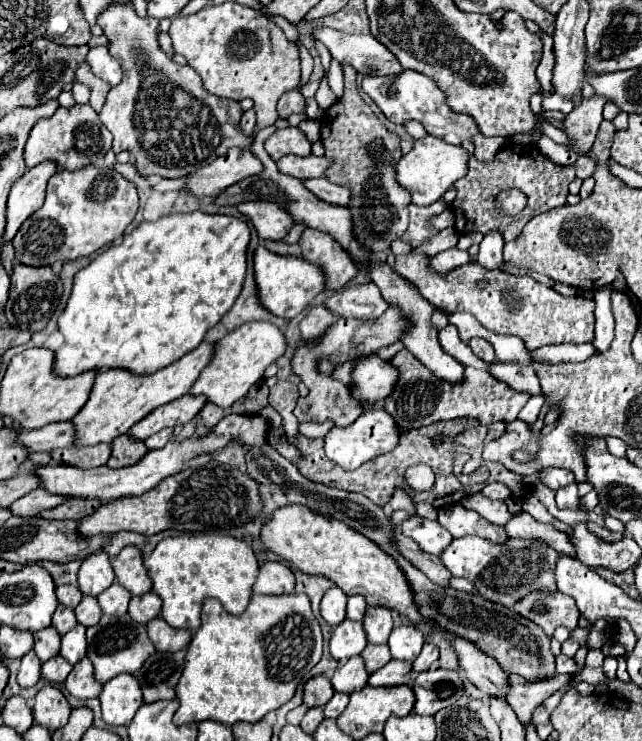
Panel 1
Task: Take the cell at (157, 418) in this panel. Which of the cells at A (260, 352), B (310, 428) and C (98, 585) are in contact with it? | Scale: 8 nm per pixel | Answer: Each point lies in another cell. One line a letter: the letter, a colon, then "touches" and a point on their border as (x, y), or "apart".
A: touches (198, 395)
B: apart
C: apart

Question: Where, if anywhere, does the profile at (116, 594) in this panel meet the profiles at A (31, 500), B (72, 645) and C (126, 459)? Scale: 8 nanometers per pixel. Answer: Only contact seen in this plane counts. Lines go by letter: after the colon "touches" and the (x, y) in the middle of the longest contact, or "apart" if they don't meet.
A: apart
B: apart
C: apart

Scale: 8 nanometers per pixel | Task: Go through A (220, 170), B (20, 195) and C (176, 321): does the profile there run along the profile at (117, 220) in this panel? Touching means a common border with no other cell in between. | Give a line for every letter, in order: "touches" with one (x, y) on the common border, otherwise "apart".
A: apart
B: touches (39, 207)
C: touches (118, 240)

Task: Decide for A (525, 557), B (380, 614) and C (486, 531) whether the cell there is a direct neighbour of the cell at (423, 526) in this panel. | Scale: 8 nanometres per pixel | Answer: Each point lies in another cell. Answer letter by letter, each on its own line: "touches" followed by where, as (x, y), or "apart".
A: touches (446, 546)
B: apart
C: touches (446, 529)

